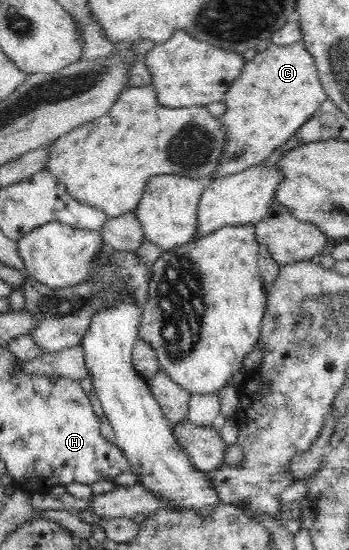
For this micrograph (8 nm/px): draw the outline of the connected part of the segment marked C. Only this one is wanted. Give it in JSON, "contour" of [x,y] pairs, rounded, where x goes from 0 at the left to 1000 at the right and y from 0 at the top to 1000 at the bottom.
{"contour":[[[857,73],[814,84],[779,78],[756,93],[739,95],[722,109],[702,113],[693,131],[682,135],[682,142],[668,145],[665,153],[656,153],[653,167],[642,171],[636,185],[648,189],[650,198],[628,215],[648,238],[653,260],[639,284],[630,285],[630,298],[619,302],[599,329],[745,300],[782,276],[819,262],[848,244],[848,236],[871,222],[888,218],[888,211],[917,196],[917,189],[934,180],[940,180],[940,173],[911,140],[900,104],[871,85],[871,75]]]}

